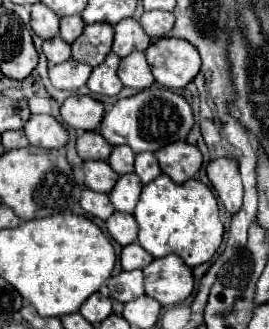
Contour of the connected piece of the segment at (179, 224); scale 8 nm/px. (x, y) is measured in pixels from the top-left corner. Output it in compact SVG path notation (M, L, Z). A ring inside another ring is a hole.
M168 175L156 177L144 187L140 201L134 209L134 219L138 221L138 243L154 257L166 257L176 253L184 259L188 267L208 263L218 251L224 229L218 215L218 203L214 193L198 179L188 179L178 185Z

